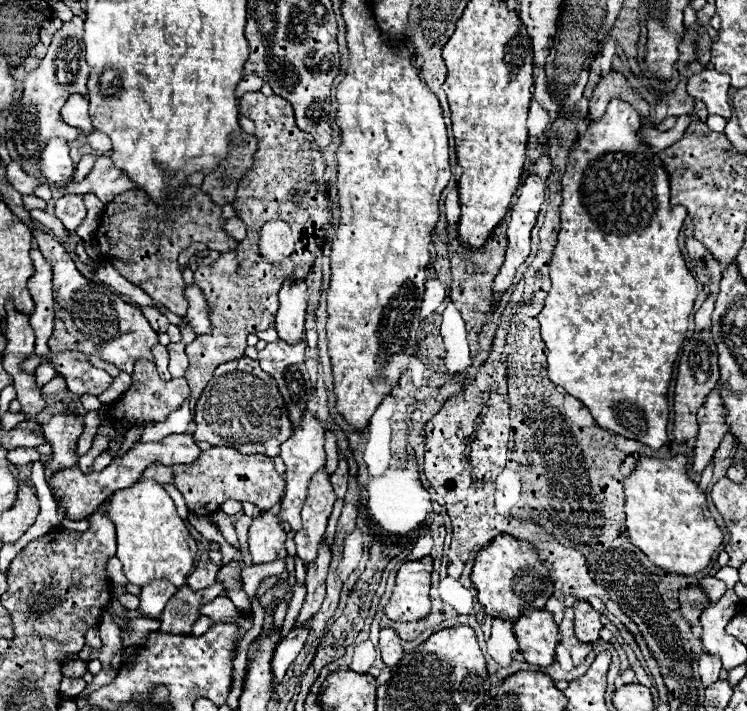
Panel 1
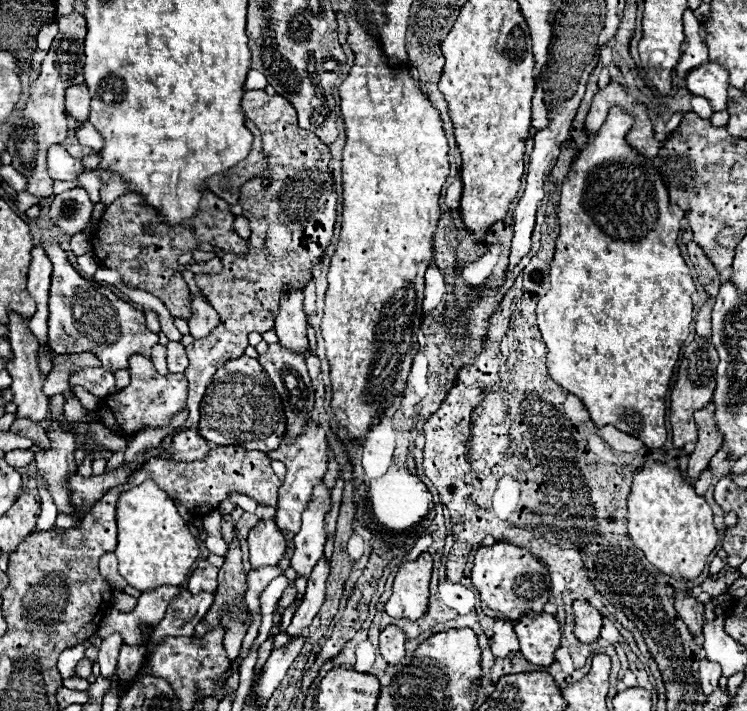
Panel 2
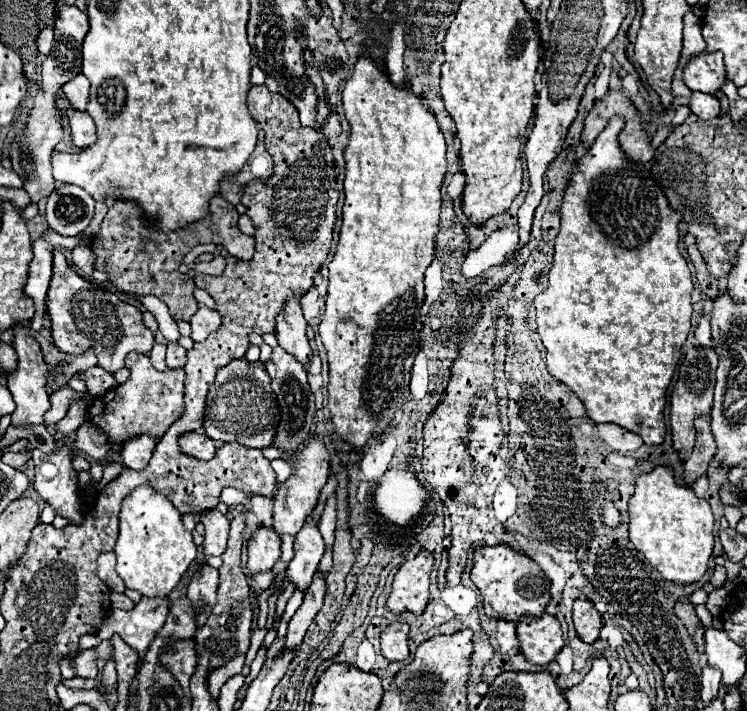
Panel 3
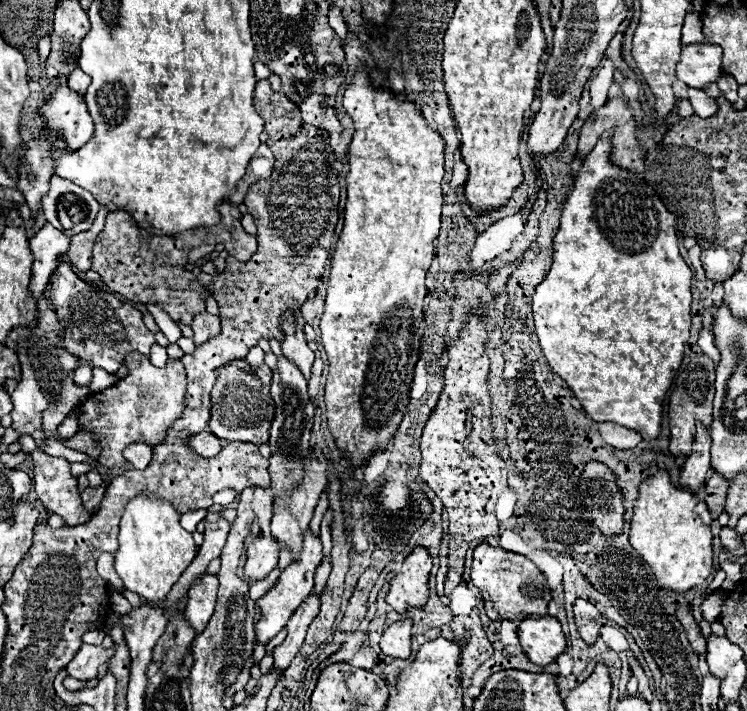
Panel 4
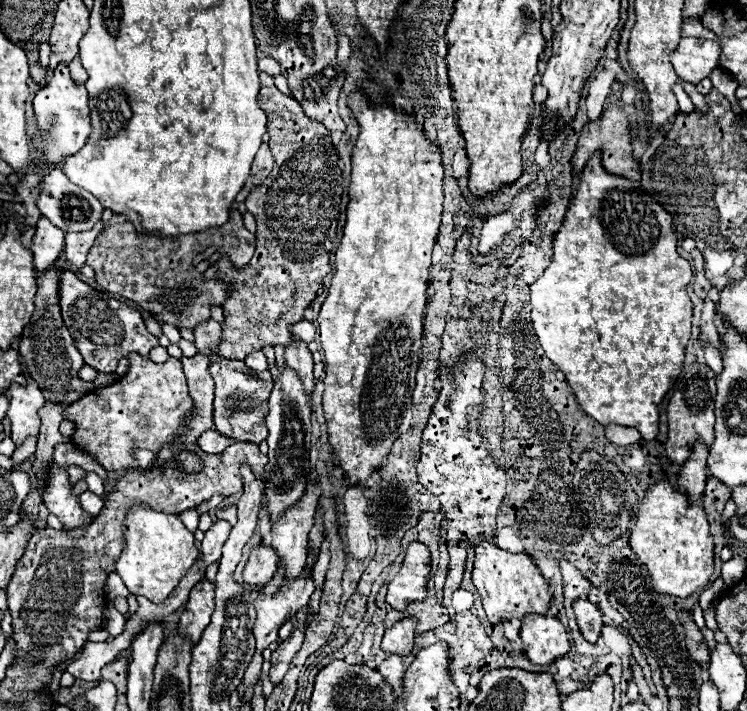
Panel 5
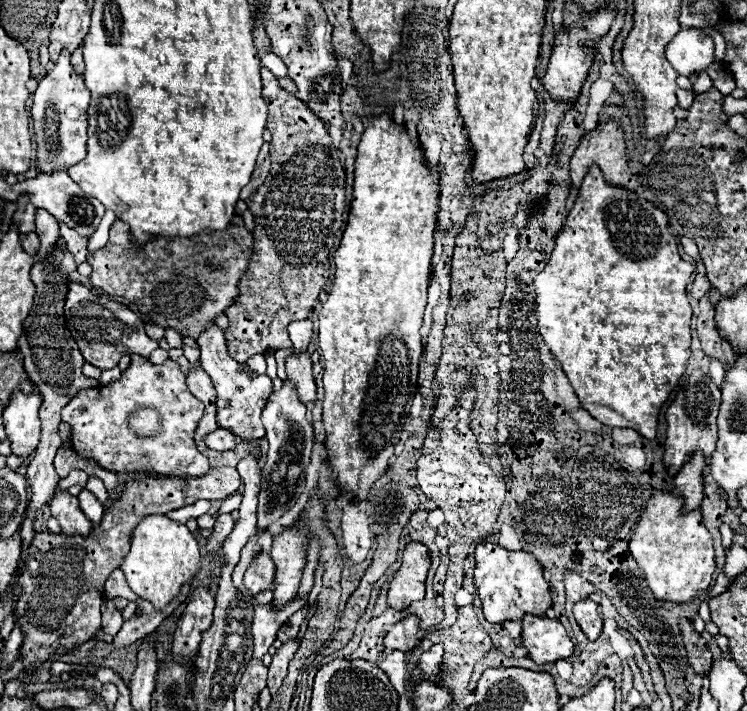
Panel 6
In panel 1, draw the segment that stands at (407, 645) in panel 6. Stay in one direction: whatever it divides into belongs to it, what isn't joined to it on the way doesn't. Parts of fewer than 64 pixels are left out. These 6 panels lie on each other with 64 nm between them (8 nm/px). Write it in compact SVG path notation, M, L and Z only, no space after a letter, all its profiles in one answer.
M392 628L380 630L378 646L382 650L382 660L384 660L386 666L396 666L402 660L402 656L404 656L402 646L400 646L400 638L398 638L398 634Z

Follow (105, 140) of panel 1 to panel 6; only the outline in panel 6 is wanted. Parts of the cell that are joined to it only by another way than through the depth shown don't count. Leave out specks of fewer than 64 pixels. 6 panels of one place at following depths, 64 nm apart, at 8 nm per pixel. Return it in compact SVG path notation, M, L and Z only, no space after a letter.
M62 52L54 70L40 80L32 98L34 134L38 142L38 168L40 172L52 172L56 168L70 168L76 160L84 158L88 140L88 104L90 92L84 86L84 78L76 76L70 66L70 54Z

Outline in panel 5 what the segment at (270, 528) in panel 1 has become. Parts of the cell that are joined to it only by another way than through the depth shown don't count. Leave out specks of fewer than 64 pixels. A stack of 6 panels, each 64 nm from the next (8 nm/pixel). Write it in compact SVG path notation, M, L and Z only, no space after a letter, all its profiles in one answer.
M266 544L254 546L244 568L244 582L248 586L270 582L278 568L278 560L280 558L276 556L276 550L272 546L266 546Z

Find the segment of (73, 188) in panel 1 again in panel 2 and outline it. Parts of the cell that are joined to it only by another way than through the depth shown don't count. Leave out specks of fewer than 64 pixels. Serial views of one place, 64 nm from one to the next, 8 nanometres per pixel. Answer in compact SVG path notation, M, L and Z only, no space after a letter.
M100 170L100 202L104 206L112 204L112 200L116 200L116 196L122 196L124 192L128 192L128 184L122 180L120 174L110 172L110 170Z

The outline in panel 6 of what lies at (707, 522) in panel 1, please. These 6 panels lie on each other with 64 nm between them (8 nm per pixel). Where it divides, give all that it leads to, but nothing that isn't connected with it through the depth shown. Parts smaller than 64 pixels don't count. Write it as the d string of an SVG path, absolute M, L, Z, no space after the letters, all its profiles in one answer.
M654 490L640 522L630 538L630 552L638 566L646 572L646 582L656 598L676 604L696 598L700 592L708 592L714 580L714 546L712 536L702 522L700 510L682 514L684 500L666 490Z

